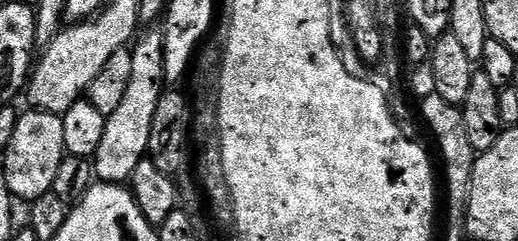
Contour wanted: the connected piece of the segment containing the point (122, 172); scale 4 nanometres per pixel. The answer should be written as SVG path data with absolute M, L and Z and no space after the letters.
M156 31L142 37L131 46L134 68L130 74L130 87L126 87L126 96L118 106L118 111L107 117L106 132L102 135L102 143L98 143L98 151L94 158L95 176L101 182L110 185L131 182L134 167L138 167L138 163L142 163L148 157L154 113L158 111L160 97L166 91L163 32Z

